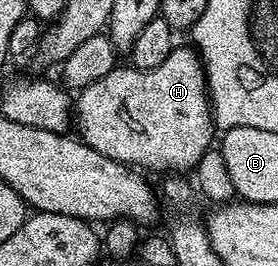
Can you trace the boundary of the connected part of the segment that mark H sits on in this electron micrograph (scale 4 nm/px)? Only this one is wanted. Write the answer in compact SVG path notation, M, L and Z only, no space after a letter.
M173 48L172 53L166 55L166 63L158 63L158 67L153 69L111 69L102 75L102 79L79 90L74 101L74 121L80 124L79 136L83 141L94 147L94 151L129 167L139 167L141 170L161 169L164 175L184 175L187 169L188 172L195 170L198 159L202 159L202 155L213 148L214 122L204 62L200 60L200 54L195 48L187 48Z

